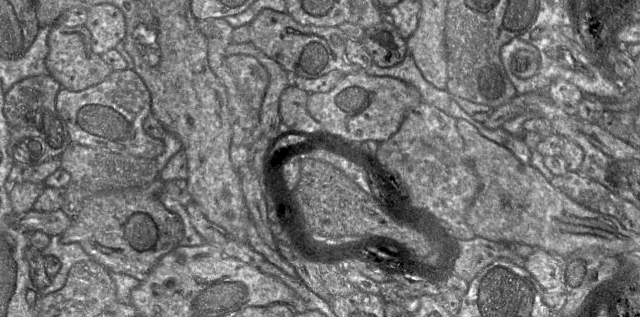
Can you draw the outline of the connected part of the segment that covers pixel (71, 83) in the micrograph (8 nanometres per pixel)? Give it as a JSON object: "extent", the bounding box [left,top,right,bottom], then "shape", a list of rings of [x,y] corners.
{"extent":[45,24,113,92],"shape":[[[55,24],[48,36],[49,53],[45,60],[49,74],[70,91],[79,92],[103,82],[113,69],[91,48],[91,33],[84,26],[65,27]]]}

